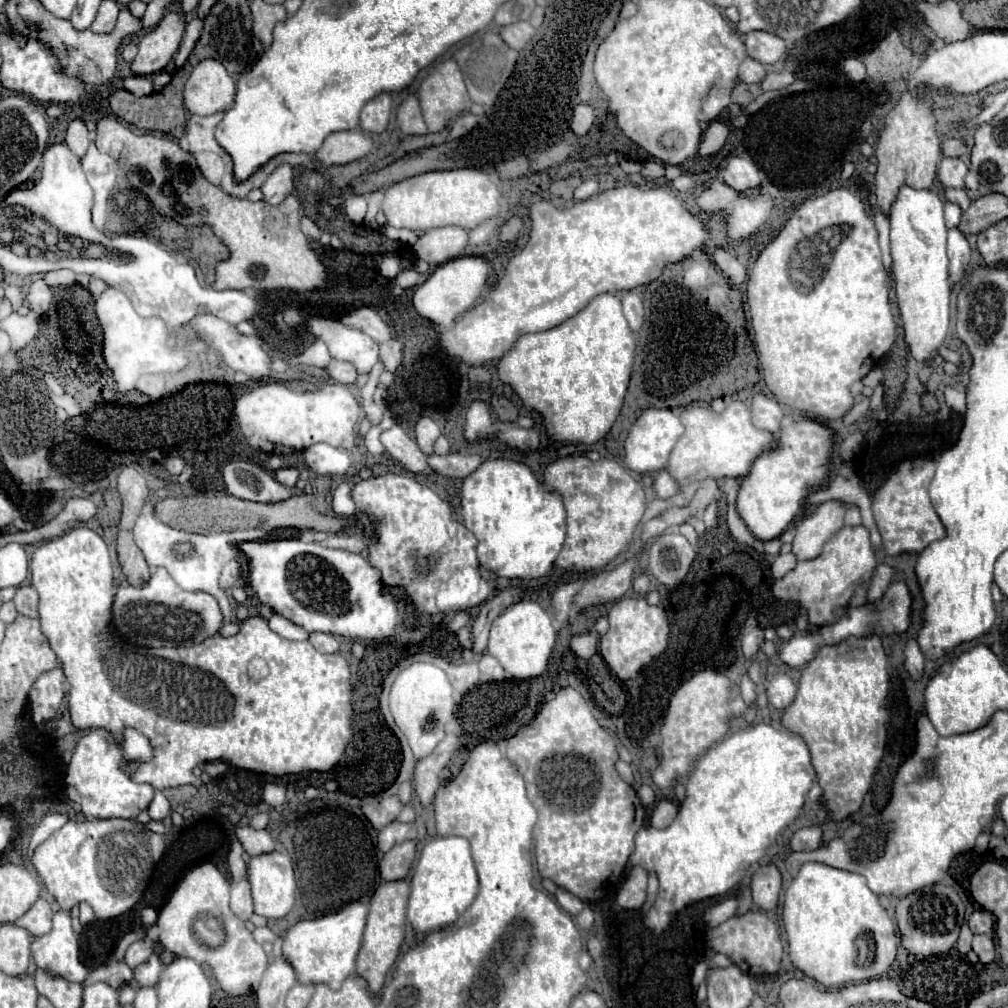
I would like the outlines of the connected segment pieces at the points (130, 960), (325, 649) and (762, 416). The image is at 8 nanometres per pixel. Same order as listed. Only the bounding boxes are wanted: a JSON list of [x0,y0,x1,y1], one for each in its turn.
[[124,935,158,969],[310,633,338,653],[750,393,784,433]]

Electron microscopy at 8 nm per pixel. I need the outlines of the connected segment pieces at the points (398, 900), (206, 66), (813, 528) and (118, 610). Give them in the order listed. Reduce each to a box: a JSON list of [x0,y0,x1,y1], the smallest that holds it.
[[356,881,410,993],[184,59,236,115],[792,501,846,561],[112,569,222,647]]

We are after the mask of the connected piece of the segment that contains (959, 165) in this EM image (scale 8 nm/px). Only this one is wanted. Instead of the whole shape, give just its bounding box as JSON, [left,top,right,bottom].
[938,157,968,189]

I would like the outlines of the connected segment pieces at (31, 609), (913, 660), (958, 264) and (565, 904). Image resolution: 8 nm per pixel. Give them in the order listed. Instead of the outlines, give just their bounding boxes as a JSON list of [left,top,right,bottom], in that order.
[[14,585,38,617],[906,641,924,679],[948,227,970,283],[556,889,584,915]]

